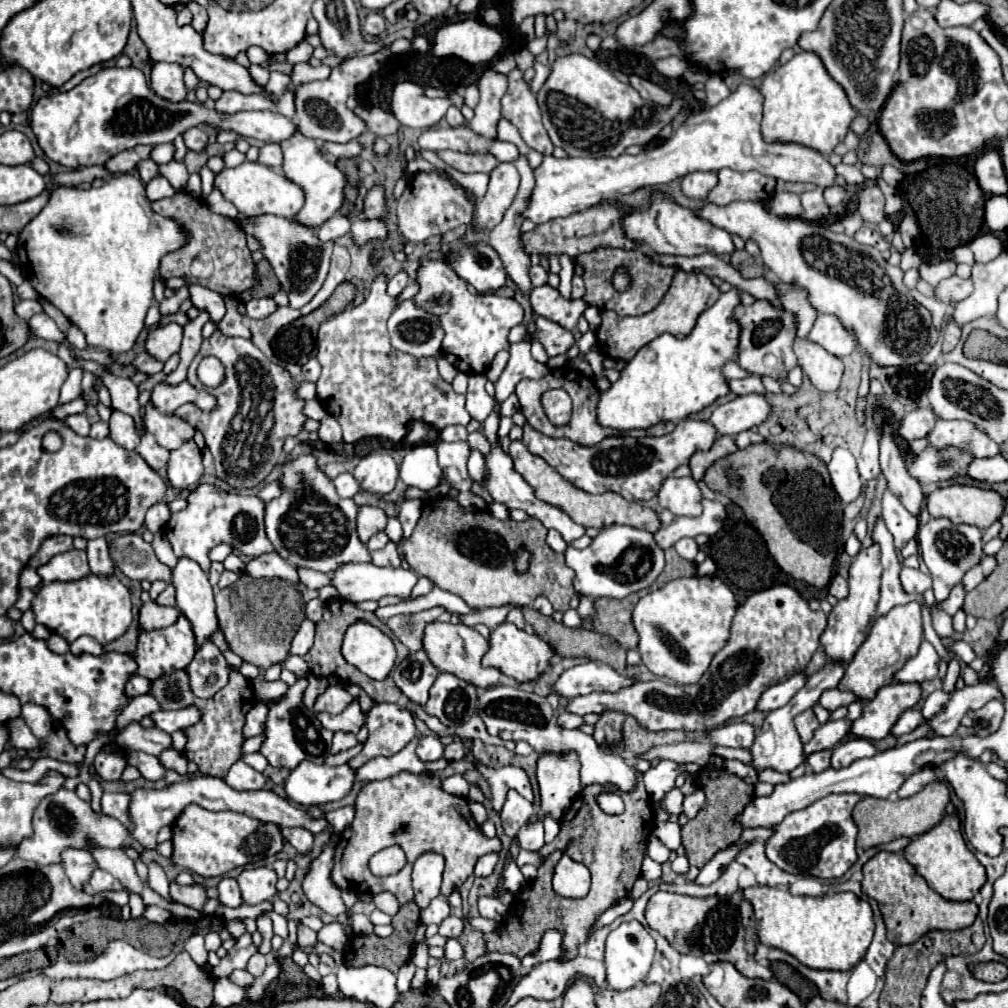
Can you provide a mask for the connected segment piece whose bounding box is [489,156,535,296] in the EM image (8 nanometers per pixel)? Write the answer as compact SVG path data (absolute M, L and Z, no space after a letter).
M519 156L517 160L515 160L515 166L517 166L517 170L519 170L519 174L521 174L521 186L519 186L519 192L517 192L517 196L515 196L515 200L513 200L513 204L509 206L509 210L505 212L505 216L503 216L503 220L491 230L491 238L489 238L489 244L495 248L495 252L499 254L499 258L503 260L503 266L505 266L505 270L507 270L507 274L509 274L509 278L519 286L519 290L525 294L525 296L529 296L531 294L531 278L529 278L529 268L531 268L531 262L529 262L529 256L525 254L525 250L521 248L521 244L519 244L519 234L521 234L521 230L519 230L519 226L521 226L521 222L523 222L523 218L521 218L521 212L525 210L525 206L527 206L527 200L529 200L529 196L531 196L531 190L533 190L533 186L535 186L535 178L533 178L533 168L529 166L529 162L527 162L527 158L525 156Z

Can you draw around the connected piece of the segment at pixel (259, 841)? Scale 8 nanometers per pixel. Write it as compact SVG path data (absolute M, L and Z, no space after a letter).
M189 804L173 822L173 856L171 860L181 868L197 872L199 876L223 876L225 872L245 866L251 862L261 862L263 858L281 852L285 840L277 824L263 824L247 814L239 812L211 812L199 808L199 804Z

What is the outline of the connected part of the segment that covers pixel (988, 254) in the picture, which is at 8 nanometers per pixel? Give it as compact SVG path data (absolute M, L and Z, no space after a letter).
M991 232L977 236L969 246L975 254L975 262L983 262L983 264L991 262L993 258L997 258L1003 252L1003 242Z

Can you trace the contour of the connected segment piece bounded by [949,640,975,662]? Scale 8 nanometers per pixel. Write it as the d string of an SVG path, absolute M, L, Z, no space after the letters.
M955 640L953 644L951 644L951 650L949 652L953 652L953 654L957 654L963 662L971 662L973 658L975 658L975 654L973 654L973 650L965 644L965 642L961 642L961 640Z

